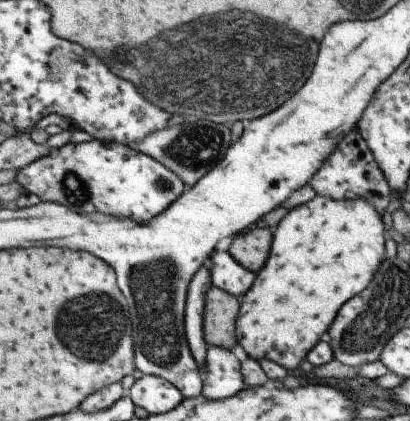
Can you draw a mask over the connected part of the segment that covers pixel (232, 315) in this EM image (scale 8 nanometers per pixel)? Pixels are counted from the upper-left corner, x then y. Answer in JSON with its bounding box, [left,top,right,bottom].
[205,286,241,350]

